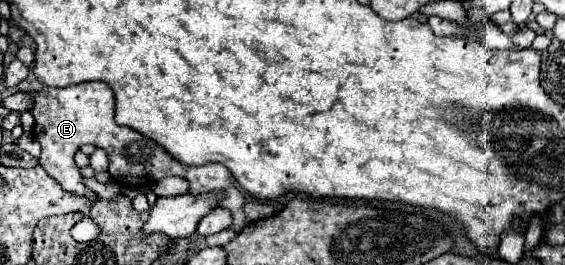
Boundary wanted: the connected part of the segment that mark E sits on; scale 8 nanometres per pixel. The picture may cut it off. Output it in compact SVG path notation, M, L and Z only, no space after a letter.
M87 81L87 83L79 83L79 85L67 85L61 89L43 87L39 91L21 91L21 93L31 97L31 101L33 101L29 111L35 117L33 135L41 143L39 165L63 187L63 191L89 199L89 193L85 193L86 186L82 183L80 169L75 164L74 155L81 145L93 143L93 145L101 147L103 151L107 151L109 173L119 185L147 187L147 179L161 179L161 177L177 175L177 177L183 177L189 181L191 195L205 195L205 193L213 193L213 191L221 193L219 207L231 211L231 215L233 215L233 223L229 227L231 231L237 233L239 229L243 229L247 225L247 217L243 215L243 209L241 209L245 203L245 197L233 185L231 173L219 163L211 163L211 165L203 165L203 167L181 165L179 161L171 159L171 155L167 155L167 151L163 151L155 141L145 139L135 129L117 125L113 119L115 95L107 83Z

